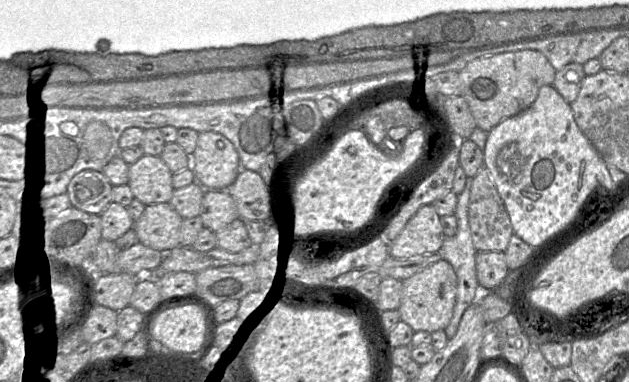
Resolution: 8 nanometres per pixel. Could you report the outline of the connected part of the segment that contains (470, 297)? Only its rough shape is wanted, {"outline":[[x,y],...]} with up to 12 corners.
{"outline":[[467,177],[454,213],[456,234],[438,251],[457,276],[456,302],[445,328],[456,334],[464,311],[480,296],[472,242]]}

